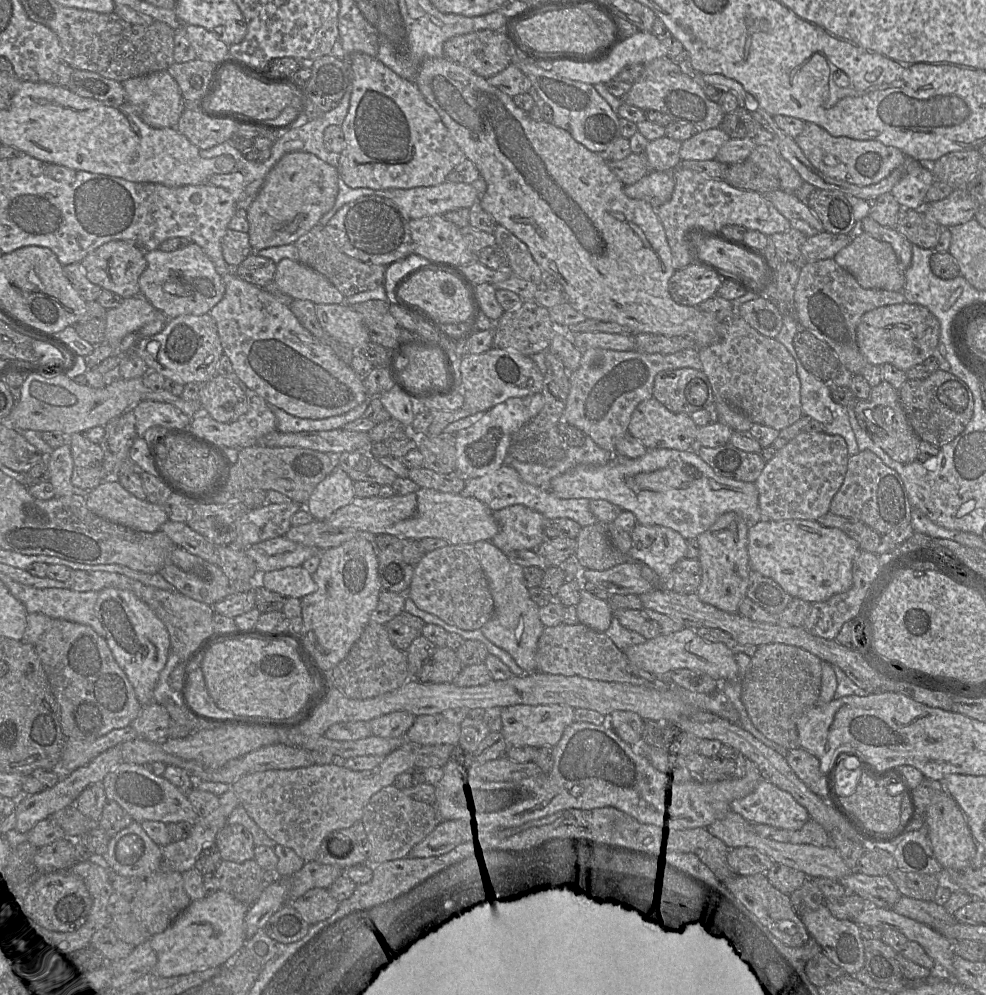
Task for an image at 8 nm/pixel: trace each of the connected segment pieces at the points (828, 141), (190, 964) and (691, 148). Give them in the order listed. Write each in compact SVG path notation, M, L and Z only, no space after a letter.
M805 122L804 129L794 139L804 155L823 174L858 186L876 184L897 167L907 163L906 155L896 147L875 140L857 140L845 136L832 136L821 126Z
M214 893L205 900L196 900L161 933L152 935L149 944L156 954L151 974L171 978L220 968L245 943L245 915L248 906L225 893Z
M721 128L697 131L681 144L681 160L713 160L720 147L730 139Z

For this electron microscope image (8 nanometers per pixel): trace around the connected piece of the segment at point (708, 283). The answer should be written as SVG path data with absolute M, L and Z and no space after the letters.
M690 263L674 272L668 281L668 291L677 304L697 307L715 296L721 283L714 272Z

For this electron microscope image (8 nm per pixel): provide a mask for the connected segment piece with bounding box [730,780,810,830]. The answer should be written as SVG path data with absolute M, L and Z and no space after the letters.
M761 780L747 796L734 800L730 810L750 823L787 830L799 830L810 819L807 810L790 793L766 780Z

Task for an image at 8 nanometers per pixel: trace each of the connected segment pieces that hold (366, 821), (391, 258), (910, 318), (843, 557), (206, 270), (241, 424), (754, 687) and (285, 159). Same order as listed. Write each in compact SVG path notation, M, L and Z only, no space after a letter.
M387 786L366 802L360 822L365 832L365 864L374 866L407 857L412 847L429 834L439 821L434 804L414 801L406 797L403 791Z
M367 195L343 205L324 228L346 255L365 263L387 266L413 253L409 220L390 199Z
M903 302L881 306L862 315L856 329L858 348L871 365L891 364L907 371L933 356L940 336L940 323L925 306Z
M761 520L755 524L749 524L747 544L749 571L752 569L773 579L791 597L810 604L826 601L851 587L852 566L860 550L858 543L842 530L824 527L817 520Z
M189 243L175 251L159 249L145 252L147 267L139 278L140 295L169 319L181 315L203 315L221 301L225 284L211 259L200 246Z
M259 395L248 398L247 412L234 422L218 422L201 412L182 429L199 439L236 449L257 445L262 437L278 431L269 403Z
M791 645L758 646L742 678L741 699L752 724L769 740L787 750L799 748L797 721L817 705L822 682L822 660Z
M307 152L285 154L268 173L264 185L247 209L249 240L253 253L269 247L295 243L319 223L321 217L335 204L338 194L339 172L336 167Z

